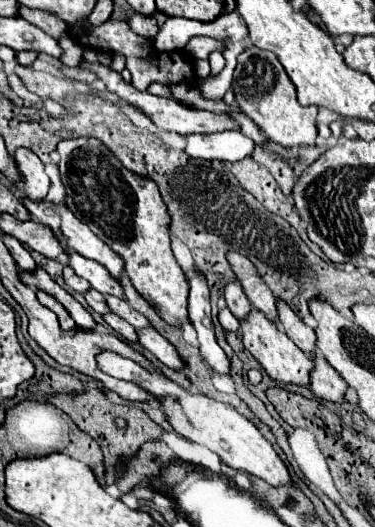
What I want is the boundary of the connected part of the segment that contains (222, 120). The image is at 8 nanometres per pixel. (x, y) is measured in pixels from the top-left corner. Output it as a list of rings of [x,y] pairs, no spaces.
[[[81,62],[81,66],[93,70],[93,72],[99,76],[99,80],[103,80],[105,86],[107,86],[113,94],[117,94],[121,100],[129,102],[131,106],[139,108],[139,110],[141,110],[147,118],[151,118],[159,128],[175,130],[175,132],[179,132],[179,134],[195,134],[195,132],[197,132],[197,134],[211,134],[211,132],[223,132],[223,130],[239,130],[239,124],[237,124],[231,116],[227,116],[227,114],[213,114],[213,112],[205,112],[205,110],[195,110],[195,108],[183,106],[183,104],[179,104],[179,102],[175,102],[175,100],[161,98],[161,96],[153,96],[153,94],[149,94],[149,92],[141,92],[141,90],[137,90],[133,84],[125,82],[119,72],[113,72],[113,70],[109,70],[107,66],[101,66],[101,64],[87,64],[87,62]]]

